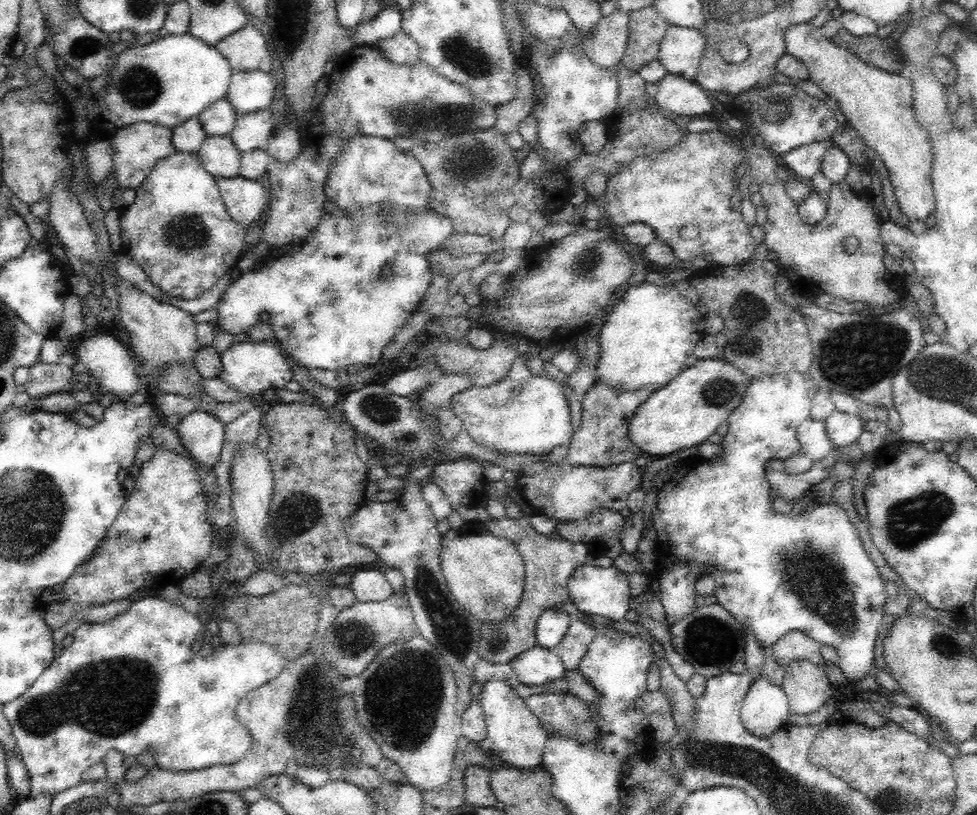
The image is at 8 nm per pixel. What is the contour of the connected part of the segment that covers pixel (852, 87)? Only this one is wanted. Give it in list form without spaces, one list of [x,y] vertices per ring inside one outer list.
[[[811,23],[795,24],[794,27],[787,28],[784,40],[785,53],[794,56],[807,66],[809,80],[838,102],[839,110],[846,117],[847,124],[858,131],[866,146],[873,148],[873,152],[880,155],[879,158],[885,163],[901,211],[910,221],[926,220],[935,210],[935,196],[931,183],[933,148],[928,131],[920,125],[914,113],[912,79],[866,64],[856,54],[836,45],[831,39],[826,39]]]

